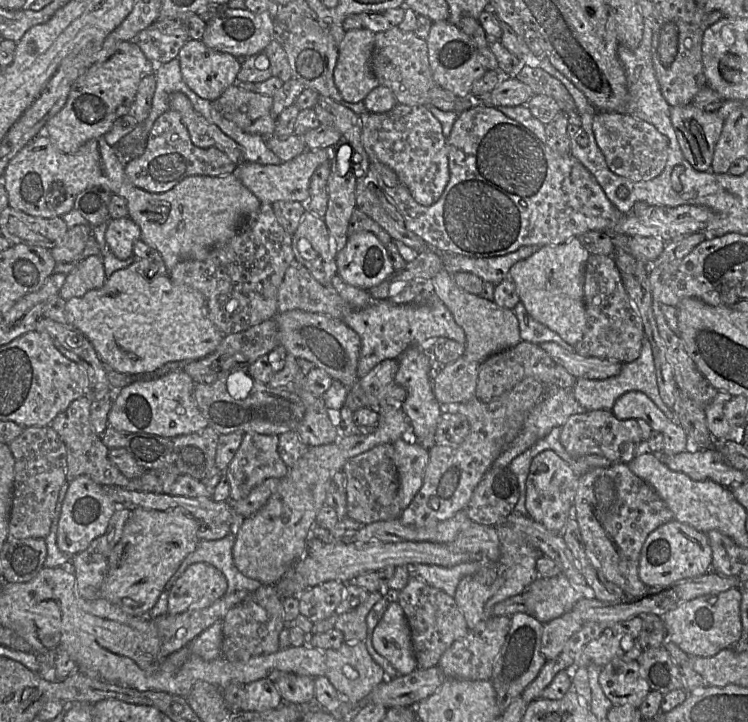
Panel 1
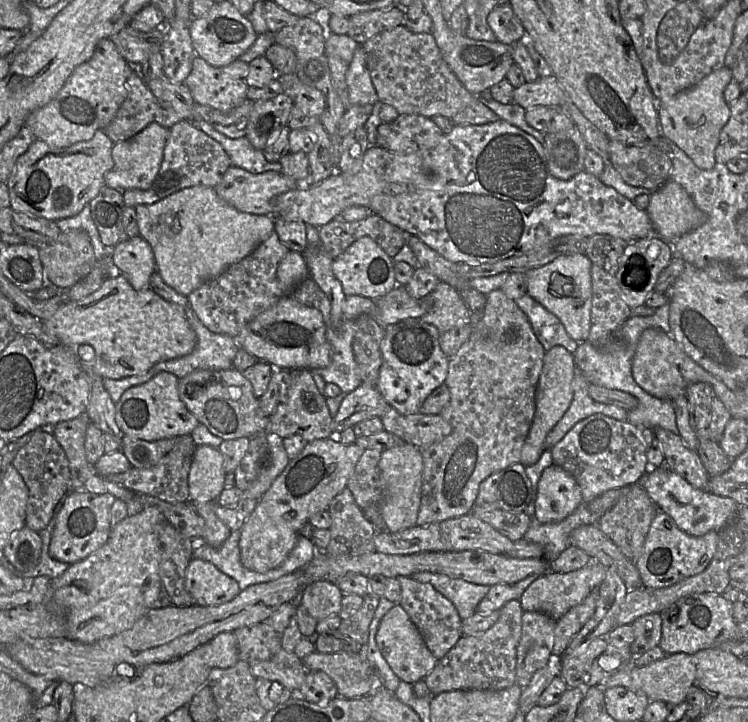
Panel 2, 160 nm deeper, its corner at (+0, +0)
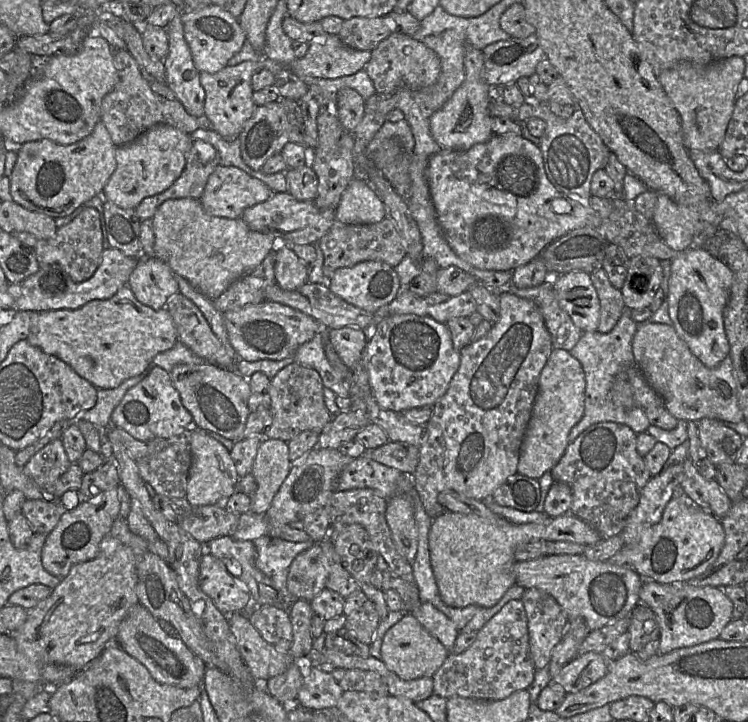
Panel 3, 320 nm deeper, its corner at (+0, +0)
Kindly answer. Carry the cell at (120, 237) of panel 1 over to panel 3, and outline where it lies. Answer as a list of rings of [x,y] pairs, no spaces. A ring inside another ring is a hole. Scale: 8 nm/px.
[[[140,256],[127,286],[142,304],[158,310],[166,306],[168,298],[179,292],[175,274],[156,256]]]

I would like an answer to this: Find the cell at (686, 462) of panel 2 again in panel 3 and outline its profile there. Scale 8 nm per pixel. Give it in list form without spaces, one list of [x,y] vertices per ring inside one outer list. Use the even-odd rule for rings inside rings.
[[[691,460],[682,462],[683,472],[679,490],[696,506],[721,520],[731,509],[732,502],[715,480],[702,477]]]

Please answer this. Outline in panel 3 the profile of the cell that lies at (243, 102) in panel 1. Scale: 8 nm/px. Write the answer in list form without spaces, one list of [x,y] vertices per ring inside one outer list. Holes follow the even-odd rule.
[[[113,49],[113,61],[119,82],[103,97],[100,119],[116,146],[132,142],[156,124],[171,125],[188,134],[192,134],[198,128],[212,130],[206,115],[199,117],[190,115],[167,83],[151,82],[145,79],[138,63],[127,49]]]

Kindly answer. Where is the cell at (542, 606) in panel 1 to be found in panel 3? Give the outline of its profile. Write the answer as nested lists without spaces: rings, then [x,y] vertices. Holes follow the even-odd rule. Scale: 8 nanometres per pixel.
[[[679,490],[665,507],[660,522],[650,527],[637,544],[624,545],[608,562],[631,567],[643,580],[683,584],[703,574],[716,561],[724,541],[725,532],[720,520],[696,506]]]

